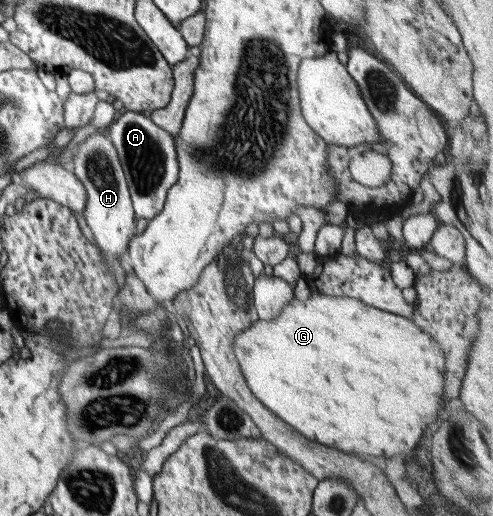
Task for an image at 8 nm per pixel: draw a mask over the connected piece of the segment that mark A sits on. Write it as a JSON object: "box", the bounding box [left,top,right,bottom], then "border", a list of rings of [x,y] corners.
{"box":[105,110,179,221],"border":[[[128,110],[108,126],[105,133],[117,150],[130,191],[135,215],[141,221],[152,220],[165,205],[168,191],[176,184],[179,162],[175,139],[147,114]]]}

